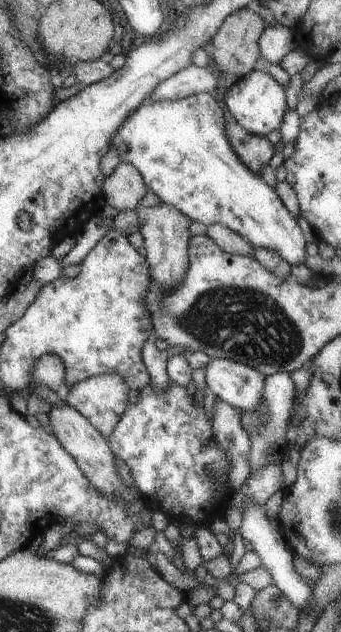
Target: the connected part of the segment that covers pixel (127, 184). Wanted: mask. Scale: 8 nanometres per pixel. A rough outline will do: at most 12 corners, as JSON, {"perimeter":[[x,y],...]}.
{"perimeter":[[120,162],[105,177],[104,203],[138,209],[146,193],[134,166]]}

